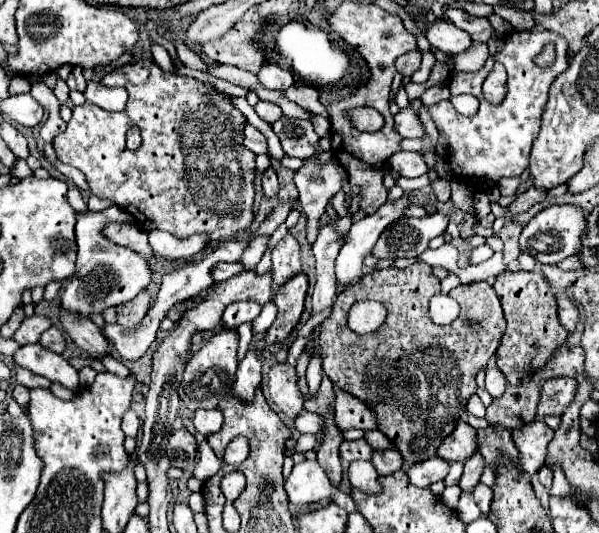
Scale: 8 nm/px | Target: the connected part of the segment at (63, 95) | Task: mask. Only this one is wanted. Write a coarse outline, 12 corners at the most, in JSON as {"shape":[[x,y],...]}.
{"shape":[[57,78],[53,92],[61,102],[67,108],[69,86],[63,78]]}

